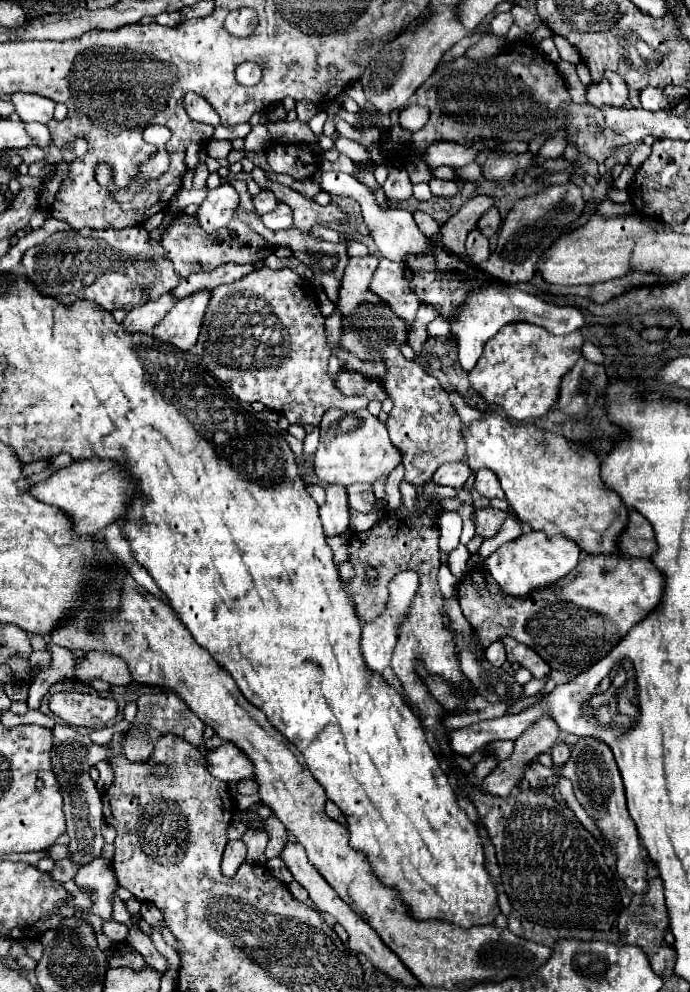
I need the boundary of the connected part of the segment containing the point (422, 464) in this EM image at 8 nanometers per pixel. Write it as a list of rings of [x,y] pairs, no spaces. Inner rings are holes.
[[[343,315],[343,331],[341,331],[341,349],[369,363],[383,363],[385,377],[381,379],[387,395],[393,399],[393,411],[387,419],[389,437],[403,451],[405,465],[405,481],[415,489],[421,489],[439,465],[449,461],[465,459],[465,439],[461,433],[461,421],[455,413],[453,405],[447,399],[447,391],[439,385],[439,381],[423,369],[419,361],[405,359],[401,347],[407,343],[407,325],[403,325],[399,337],[393,331],[379,329],[363,329],[357,325],[357,319],[349,319]]]

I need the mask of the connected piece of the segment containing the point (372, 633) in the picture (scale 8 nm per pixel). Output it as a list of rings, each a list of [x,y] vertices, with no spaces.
[[[409,569],[409,571],[403,571],[403,573],[395,575],[393,581],[389,583],[389,601],[387,601],[385,611],[383,611],[381,617],[375,619],[373,623],[365,623],[365,625],[363,625],[361,651],[363,651],[363,657],[365,657],[367,667],[369,667],[373,673],[383,673],[383,669],[389,667],[393,649],[395,649],[397,639],[399,639],[399,629],[401,629],[401,625],[403,625],[405,619],[407,619],[407,613],[409,613],[409,609],[411,609],[411,603],[413,603],[417,591],[419,591],[419,573],[417,573],[417,571],[411,571],[411,569]]]

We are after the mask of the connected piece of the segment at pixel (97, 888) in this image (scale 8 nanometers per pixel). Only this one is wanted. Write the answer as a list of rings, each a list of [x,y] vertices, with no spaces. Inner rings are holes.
[[[95,857],[93,861],[85,863],[79,869],[75,883],[79,887],[87,887],[93,891],[91,899],[93,899],[95,907],[91,911],[103,919],[111,919],[111,895],[113,895],[117,883],[115,883],[113,869],[109,867],[109,861],[103,857]]]

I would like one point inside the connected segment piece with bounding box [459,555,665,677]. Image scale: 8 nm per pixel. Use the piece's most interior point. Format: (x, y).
(572, 625)

